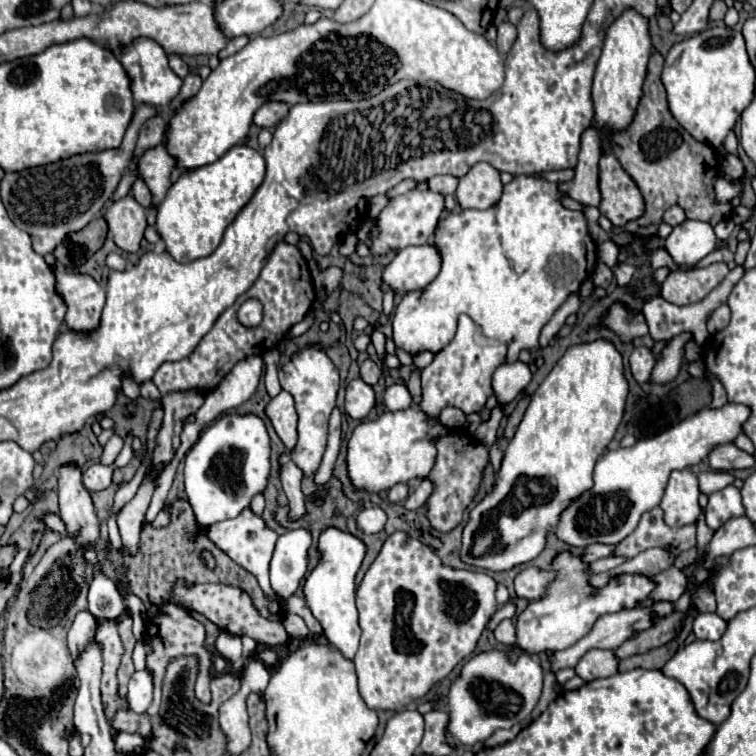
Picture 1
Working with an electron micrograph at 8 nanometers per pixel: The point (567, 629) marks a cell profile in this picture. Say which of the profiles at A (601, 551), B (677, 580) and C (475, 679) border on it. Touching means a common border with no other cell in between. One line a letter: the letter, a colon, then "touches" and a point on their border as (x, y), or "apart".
A: touches (584, 559)
B: touches (651, 593)
C: touches (518, 656)

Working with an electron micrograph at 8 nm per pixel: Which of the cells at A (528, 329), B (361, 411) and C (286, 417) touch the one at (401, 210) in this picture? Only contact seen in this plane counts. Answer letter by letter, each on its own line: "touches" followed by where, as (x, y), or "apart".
A: touches (436, 226)
B: apart
C: apart

